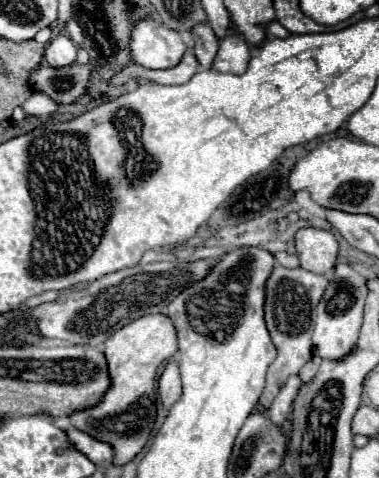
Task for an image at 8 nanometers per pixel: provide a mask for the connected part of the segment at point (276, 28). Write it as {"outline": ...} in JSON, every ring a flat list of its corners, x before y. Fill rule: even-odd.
{"outline":[[270,22,270,24,266,24,264,26,264,32,266,32,266,36,268,38,286,38,290,32,280,24,280,22]]}

